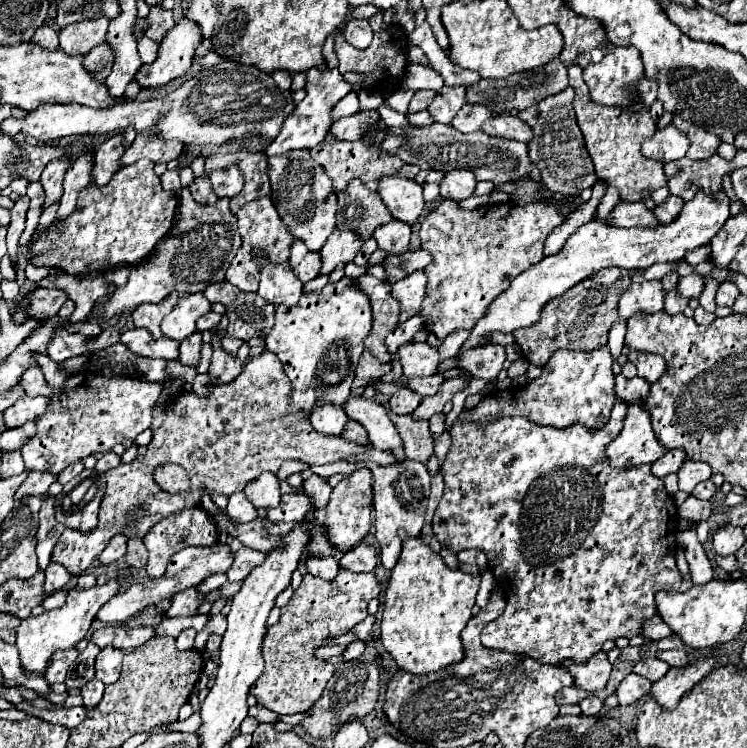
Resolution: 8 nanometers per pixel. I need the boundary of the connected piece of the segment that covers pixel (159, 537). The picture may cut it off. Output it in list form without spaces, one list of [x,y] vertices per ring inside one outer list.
[[[193,507],[193,509],[183,509],[159,523],[155,523],[149,533],[143,537],[143,543],[149,551],[149,561],[147,561],[147,575],[149,577],[161,577],[165,573],[165,567],[169,563],[169,559],[191,545],[211,545],[217,541],[217,533],[215,533],[215,525],[211,525],[211,519],[207,517],[207,513],[203,513],[203,509]]]

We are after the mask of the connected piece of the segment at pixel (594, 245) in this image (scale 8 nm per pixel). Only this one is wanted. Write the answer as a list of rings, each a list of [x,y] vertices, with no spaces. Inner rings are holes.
[[[699,191],[693,201],[687,201],[683,205],[683,213],[671,225],[659,223],[657,227],[631,227],[631,229],[619,229],[609,227],[601,221],[589,221],[581,225],[563,245],[563,249],[555,255],[545,257],[537,265],[523,271],[519,277],[511,281],[511,287],[501,293],[493,303],[487,315],[473,327],[469,339],[465,341],[461,351],[467,351],[477,345],[487,345],[487,337],[491,331],[503,331],[511,333],[519,327],[529,327],[535,321],[539,321],[541,309],[545,303],[553,297],[563,295],[567,289],[577,285],[581,279],[605,269],[605,267],[619,267],[619,269],[645,269],[653,263],[661,261],[677,261],[683,259],[687,251],[701,247],[711,241],[711,237],[723,227],[723,223],[729,219],[729,203],[731,199],[721,191],[721,195],[707,195]]]

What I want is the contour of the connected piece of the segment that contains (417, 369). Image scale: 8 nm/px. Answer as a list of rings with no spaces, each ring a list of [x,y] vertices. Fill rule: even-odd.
[[[407,343],[399,349],[405,377],[429,377],[439,373],[439,351],[429,343]]]

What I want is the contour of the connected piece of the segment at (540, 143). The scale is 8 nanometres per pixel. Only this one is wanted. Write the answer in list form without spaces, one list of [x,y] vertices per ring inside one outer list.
[[[567,87],[563,89],[563,93],[557,93],[555,97],[545,97],[543,101],[539,101],[539,105],[519,113],[519,117],[533,129],[533,139],[529,141],[529,157],[541,169],[543,185],[551,193],[563,195],[579,195],[583,189],[593,187],[597,181],[595,167],[585,149],[583,135],[577,125],[571,103],[573,87]]]

